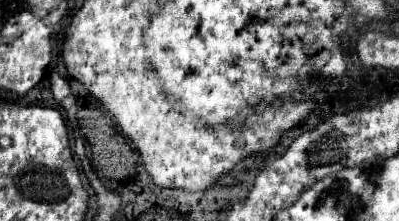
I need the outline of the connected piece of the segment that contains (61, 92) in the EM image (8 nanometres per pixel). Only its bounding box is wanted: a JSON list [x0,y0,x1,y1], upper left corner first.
[51,72,71,104]

